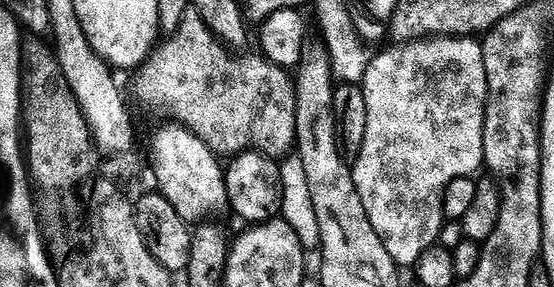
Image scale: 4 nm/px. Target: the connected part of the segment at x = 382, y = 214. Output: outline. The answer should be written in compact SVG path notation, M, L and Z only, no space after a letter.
M425 38L416 40L411 44L405 44L402 47L394 46L389 50L391 52L386 52L383 56L375 55L371 59L368 70L360 83L360 95L367 108L367 129L364 133L363 148L359 152L358 160L352 165L352 171L354 185L372 230L376 232L384 250L392 257L399 269L406 270L409 264L409 268L417 265L421 256L429 248L433 248L439 243L438 235L442 232L442 224L444 225L442 195L445 194L445 188L454 179L473 177L474 171L483 167L484 118L486 117L486 99L488 98L488 78L484 74L484 54L481 43L474 38Z

